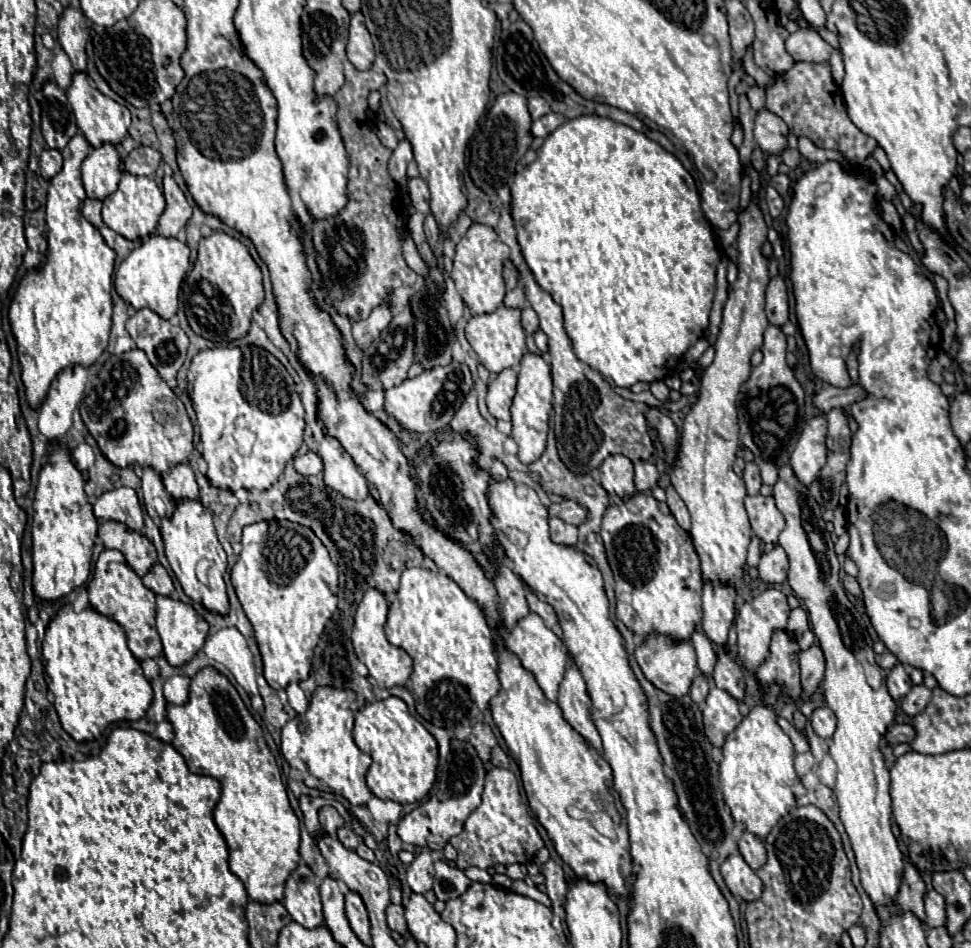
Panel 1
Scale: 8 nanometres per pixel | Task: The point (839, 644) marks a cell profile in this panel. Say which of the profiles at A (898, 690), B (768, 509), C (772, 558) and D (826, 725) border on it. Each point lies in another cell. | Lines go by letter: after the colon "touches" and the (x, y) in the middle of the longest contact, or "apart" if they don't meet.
A: touches (887, 689)
B: touches (781, 515)
C: touches (787, 559)
D: touches (835, 717)

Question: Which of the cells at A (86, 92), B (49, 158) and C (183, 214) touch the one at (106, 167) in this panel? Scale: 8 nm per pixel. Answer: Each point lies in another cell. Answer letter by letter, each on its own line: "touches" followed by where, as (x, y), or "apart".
A: touches (106, 143)
B: apart
C: apart

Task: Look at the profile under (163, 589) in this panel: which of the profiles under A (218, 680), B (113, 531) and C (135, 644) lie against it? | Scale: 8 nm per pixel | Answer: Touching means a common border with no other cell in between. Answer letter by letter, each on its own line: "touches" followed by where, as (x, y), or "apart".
A: apart
B: touches (149, 568)
C: touches (147, 587)

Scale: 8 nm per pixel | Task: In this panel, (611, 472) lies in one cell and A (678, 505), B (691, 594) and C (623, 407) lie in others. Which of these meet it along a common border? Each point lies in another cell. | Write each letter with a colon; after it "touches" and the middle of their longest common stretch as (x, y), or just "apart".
A: apart
B: touches (626, 497)
C: touches (615, 454)

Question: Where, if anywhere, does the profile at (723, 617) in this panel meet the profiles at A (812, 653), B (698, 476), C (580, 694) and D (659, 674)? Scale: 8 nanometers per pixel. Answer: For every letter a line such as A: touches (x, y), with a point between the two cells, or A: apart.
A: apart
B: touches (720, 584)
C: apart
D: apart

